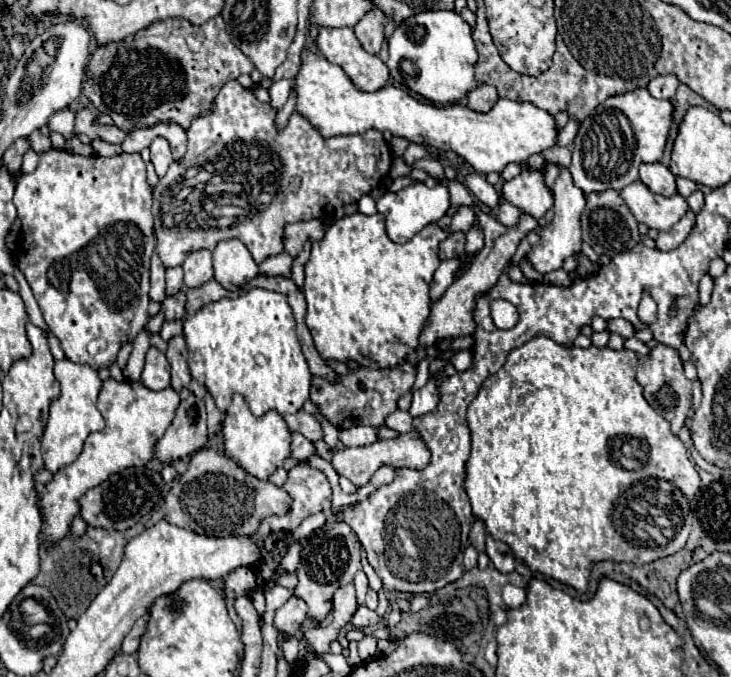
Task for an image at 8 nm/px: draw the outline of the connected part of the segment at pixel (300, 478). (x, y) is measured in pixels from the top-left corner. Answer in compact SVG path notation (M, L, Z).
M301 463L301 465L293 467L293 469L289 471L289 479L287 479L287 483L283 485L283 489L285 489L285 491L291 495L291 499L293 499L293 501L291 501L291 509L289 509L285 515L271 515L271 517L265 517L265 519L259 523L259 527L257 527L255 533L251 535L253 541L259 543L259 545L263 545L265 539L267 539L271 533L279 533L279 531L289 533L289 531L295 531L305 517L315 515L315 513L321 513L321 511L327 511L327 509L331 507L329 481L327 481L327 477L325 477L319 469L315 469L315 467L311 467L311 465Z

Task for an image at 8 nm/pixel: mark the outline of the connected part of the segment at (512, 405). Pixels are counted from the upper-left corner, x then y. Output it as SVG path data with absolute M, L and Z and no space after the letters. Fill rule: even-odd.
M533 337L525 345L513 349L503 367L489 375L483 385L479 387L475 399L467 407L467 425L471 431L471 457L467 461L467 479L465 479L465 489L471 499L473 511L477 519L483 519L487 525L489 535L493 535L499 541L505 541L515 557L523 559L533 571L539 571L547 577L553 577L565 585L571 585L579 593L587 589L587 579L589 579L589 569L593 561L603 561L603 559L613 559L619 563L633 563L633 565L645 565L651 561L657 561L661 557L669 557L677 551L681 551L687 543L687 537L691 533L691 509L689 501L685 495L663 495L663 481L673 483L679 491L681 487L697 487L699 485L699 475L695 471L693 461L687 455L685 445L679 441L679 437L669 429L669 423L665 417L661 417L643 397L643 387L635 379L635 367L637 367L637 355L629 349L615 351L611 347L595 347L591 345L589 349L579 349L579 347L563 347L557 345L555 341L547 337ZM615 435L629 435L637 437L649 443L649 459L647 465L643 465L643 481L639 471L627 471L621 465L615 465L611 461L611 455L607 451L607 443Z

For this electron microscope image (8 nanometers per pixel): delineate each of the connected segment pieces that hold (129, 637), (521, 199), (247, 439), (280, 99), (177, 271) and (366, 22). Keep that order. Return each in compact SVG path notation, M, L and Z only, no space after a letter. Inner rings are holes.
M149 615L139 617L139 619L135 621L135 625L131 627L131 631L125 635L123 645L121 645L121 651L123 651L123 653L129 653L129 655L135 655L135 653L137 653L137 649L139 649L139 639L141 639L145 627L147 627L147 619L149 619Z
M529 169L507 181L501 189L501 197L515 205L521 213L541 219L553 207L553 193L545 185L545 173Z
M233 395L233 403L229 405L225 419L221 423L223 453L229 459L233 459L241 469L245 469L249 475L253 475L257 479L267 479L289 457L289 451L287 451L289 435L291 435L291 431L287 431L287 425L279 413L269 411L263 417L255 417L249 411L249 407L241 395Z
M287 79L273 81L273 85L269 87L269 97L271 97L269 105L271 105L275 111L279 111L279 109L285 105L285 101L289 99L289 91L291 91L291 81L287 81Z
M173 267L167 269L167 295L175 295L183 287L183 269Z
M371 9L353 27L355 37L359 39L363 49L367 53L371 53L371 55L377 55L379 49L381 49L381 43L383 43L383 23L385 23L385 15L379 9Z

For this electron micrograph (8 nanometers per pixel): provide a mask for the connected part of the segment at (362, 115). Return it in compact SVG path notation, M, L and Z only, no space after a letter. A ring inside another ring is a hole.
M313 47L301 51L299 73L293 79L297 95L295 111L303 115L321 137L353 135L367 129L391 131L413 143L423 143L435 149L449 149L463 157L477 173L487 175L491 171L501 173L509 163L525 165L531 155L539 155L557 143L555 117L549 111L539 109L533 103L521 103L511 99L499 99L489 113L469 111L465 105L435 107L431 103L419 103L407 91L393 85L385 85L375 93L359 91L339 65L329 63Z

